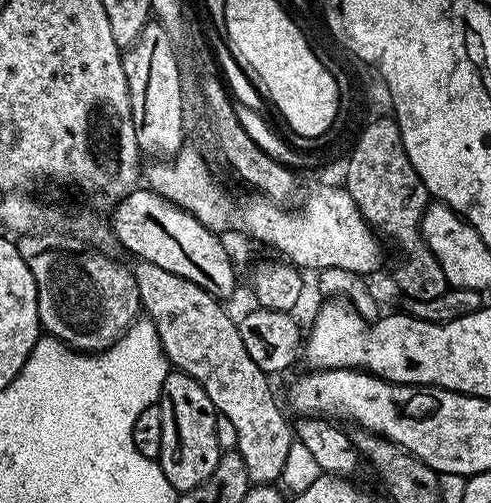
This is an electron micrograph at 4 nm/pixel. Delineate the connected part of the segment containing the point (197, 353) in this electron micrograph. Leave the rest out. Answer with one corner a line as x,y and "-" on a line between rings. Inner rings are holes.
135,262
132,267
138,302
145,318
156,325
160,345
171,368
192,377
208,393
215,411
228,417
236,429
237,450
244,457
248,477
255,486
281,480
288,453
296,442
291,420
286,420
270,388
271,376
248,357
235,316
225,311
214,296
184,277
176,277
151,263

